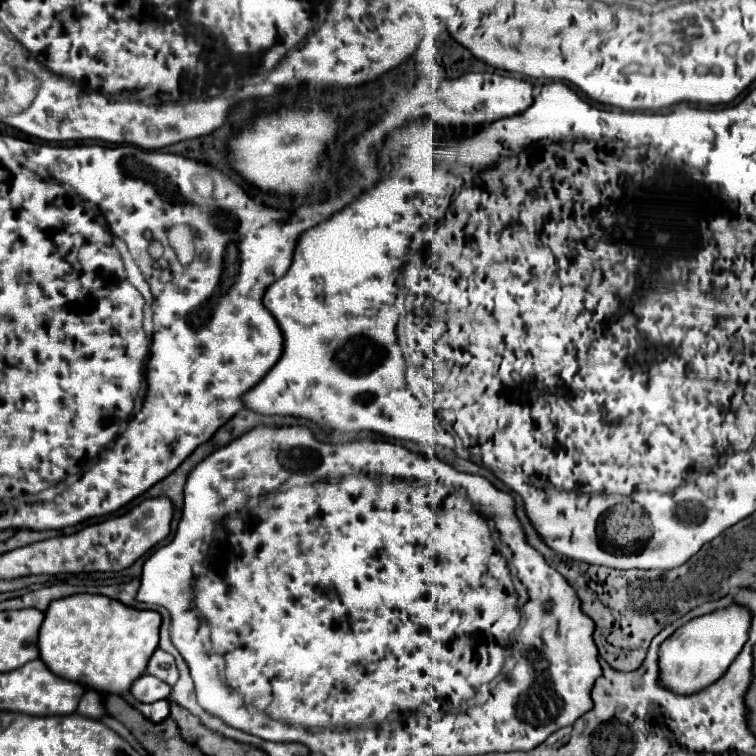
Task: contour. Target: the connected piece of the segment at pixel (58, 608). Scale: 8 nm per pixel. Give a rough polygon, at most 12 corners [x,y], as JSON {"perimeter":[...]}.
{"perimeter":[[100,594],[46,610],[40,660],[126,694],[158,648],[158,612]]}

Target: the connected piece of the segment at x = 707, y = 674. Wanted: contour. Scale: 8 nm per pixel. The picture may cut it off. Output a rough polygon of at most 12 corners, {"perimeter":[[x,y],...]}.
{"perimeter":[[728,606],[664,640],[660,684],[694,694],[746,644],[750,612]]}

